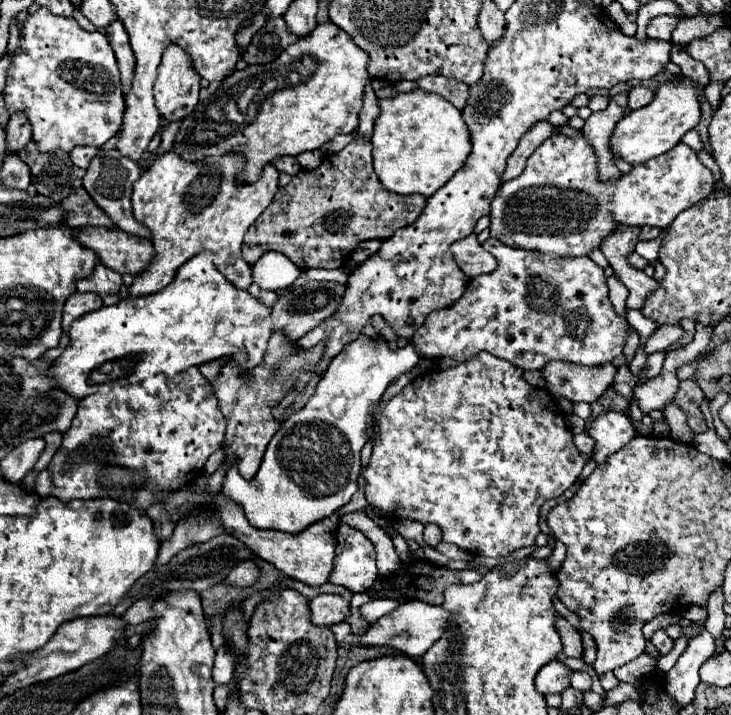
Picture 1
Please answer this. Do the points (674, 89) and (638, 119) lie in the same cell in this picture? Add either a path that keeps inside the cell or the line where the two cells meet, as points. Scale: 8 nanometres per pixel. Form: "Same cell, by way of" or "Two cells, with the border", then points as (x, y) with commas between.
Same cell, by way of (664, 115), (640, 117)

